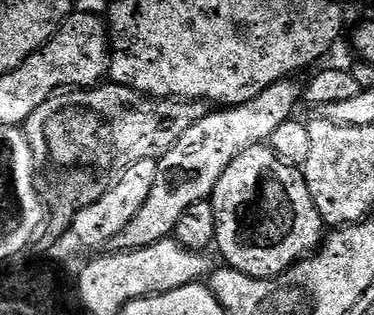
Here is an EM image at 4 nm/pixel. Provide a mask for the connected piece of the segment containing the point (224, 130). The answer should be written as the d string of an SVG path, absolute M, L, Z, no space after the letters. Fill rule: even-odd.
M292 77L274 81L274 85L262 89L262 93L248 103L213 110L202 117L198 125L190 125L190 130L179 139L178 145L159 160L154 189L150 191L146 205L136 214L134 221L130 221L128 228L112 239L111 250L135 251L137 247L154 245L169 238L176 230L178 217L182 217L190 205L198 205L198 201L211 196L226 169L230 169L239 155L251 147L267 144L274 129L297 114L296 106L302 103L302 87L296 81Z

